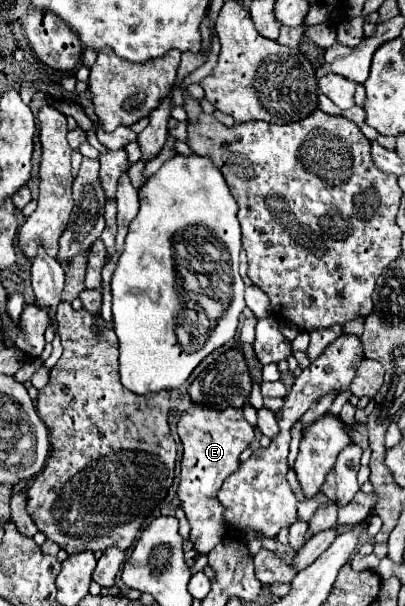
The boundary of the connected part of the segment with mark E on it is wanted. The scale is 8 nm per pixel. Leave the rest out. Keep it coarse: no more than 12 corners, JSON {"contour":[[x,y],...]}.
{"contour":[[191,403],[177,419],[177,495],[191,541],[225,537],[217,491],[255,437],[237,407]]}

